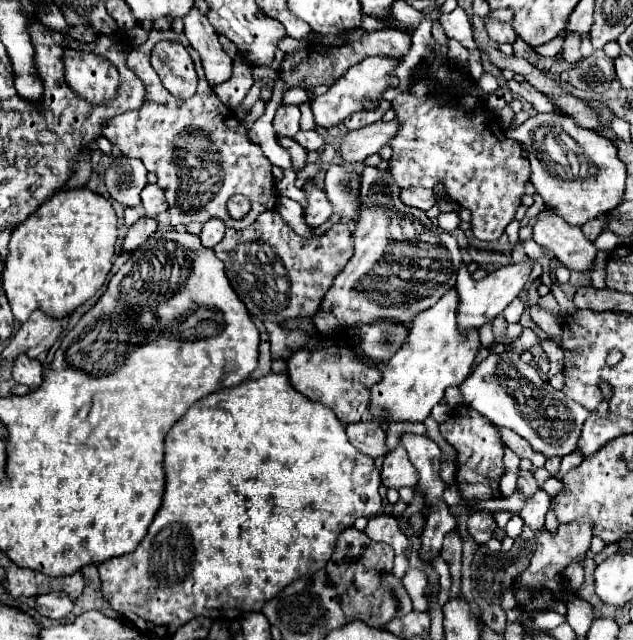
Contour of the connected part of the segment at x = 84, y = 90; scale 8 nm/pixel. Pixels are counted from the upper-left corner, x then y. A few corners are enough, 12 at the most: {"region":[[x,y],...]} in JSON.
{"region":[[63,48],[69,88],[91,104],[115,100],[117,68]]}

